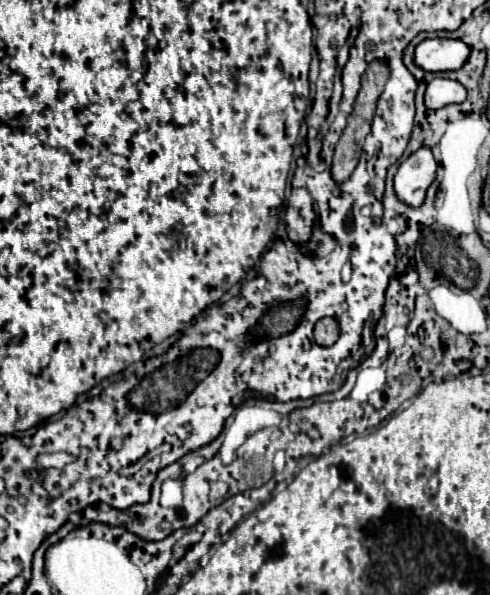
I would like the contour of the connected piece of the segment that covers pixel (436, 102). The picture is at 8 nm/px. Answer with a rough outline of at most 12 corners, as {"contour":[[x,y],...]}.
{"contour":[[433,79],[425,105],[441,109],[463,103],[465,87],[453,79]]}

